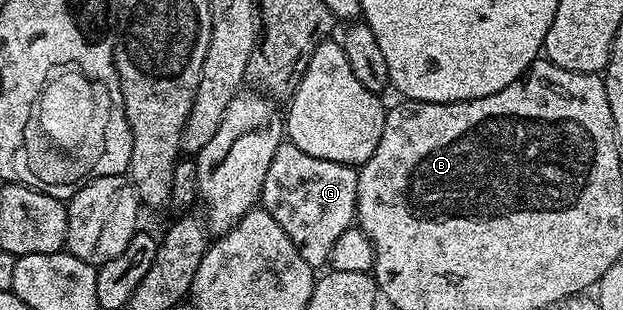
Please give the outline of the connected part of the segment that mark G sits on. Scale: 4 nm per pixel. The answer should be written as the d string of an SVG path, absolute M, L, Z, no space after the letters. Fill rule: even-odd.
M283 143L267 167L260 204L283 227L307 264L320 267L328 262L335 239L354 224L357 215L357 174L351 165L315 159L292 143Z

